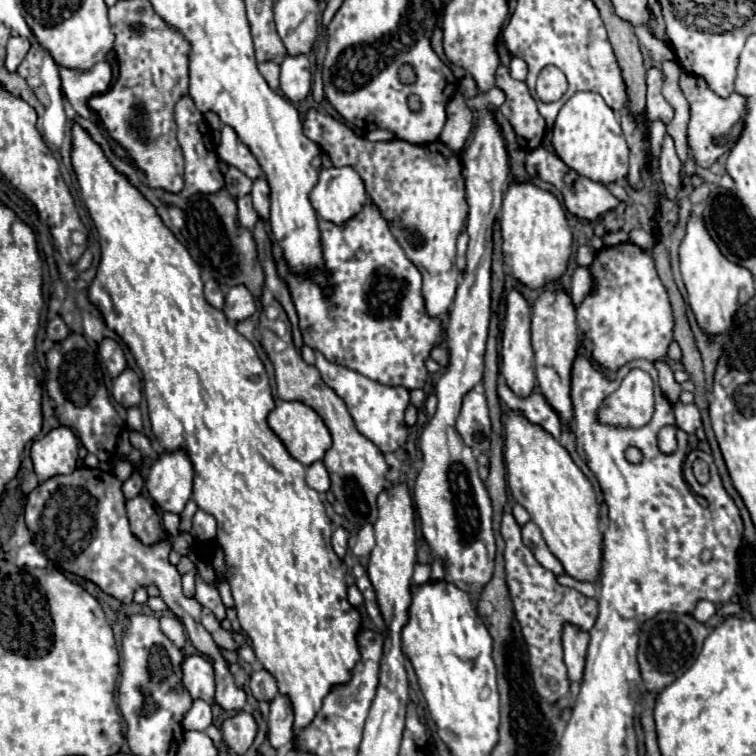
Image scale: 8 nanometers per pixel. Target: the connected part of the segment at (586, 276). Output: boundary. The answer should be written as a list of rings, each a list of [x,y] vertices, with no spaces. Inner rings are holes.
[[[582,266],[576,268],[576,272],[572,274],[572,290],[570,290],[574,304],[578,306],[590,290],[592,290],[592,274],[590,274],[590,270],[582,268]]]

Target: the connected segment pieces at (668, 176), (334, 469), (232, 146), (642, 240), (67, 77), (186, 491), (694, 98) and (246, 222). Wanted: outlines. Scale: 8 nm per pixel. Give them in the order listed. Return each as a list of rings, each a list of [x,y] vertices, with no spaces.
[[[666,134],[664,142],[662,142],[662,148],[660,148],[660,176],[662,176],[662,182],[666,186],[666,194],[670,198],[676,198],[676,194],[678,194],[680,168],[682,168],[682,162],[676,154],[674,140],[672,140],[670,134]]]
[[[264,312],[260,314],[260,334],[262,334],[262,344],[268,352],[268,358],[272,360],[274,368],[276,368],[276,386],[278,386],[278,398],[282,400],[298,400],[304,402],[306,406],[314,408],[318,412],[318,416],[324,420],[324,424],[328,426],[330,434],[332,434],[332,448],[326,452],[324,456],[324,464],[330,472],[332,478],[332,492],[336,496],[336,500],[342,504],[344,508],[344,516],[356,526],[362,528],[364,524],[374,524],[376,522],[376,498],[382,490],[386,490],[388,486],[392,486],[392,482],[388,480],[390,474],[390,466],[384,458],[384,454],[378,450],[378,446],[374,442],[370,442],[368,438],[364,438],[356,426],[352,416],[348,414],[344,402],[334,394],[332,388],[328,388],[318,370],[310,368],[310,370],[296,370],[302,368],[302,356],[296,354],[294,344],[292,344],[292,334],[288,332],[282,340],[288,342],[288,350],[284,350],[282,354],[272,350],[272,344],[278,340],[278,336],[270,330],[272,322],[264,316]]]
[[[230,126],[222,128],[222,142],[218,146],[218,156],[230,164],[236,166],[240,172],[244,172],[248,178],[256,180],[256,178],[264,178],[264,172],[258,164],[258,160],[254,158],[254,154],[248,150],[248,146],[244,146],[240,142],[240,138],[236,136],[236,132]]]
[[[638,228],[638,230],[630,230],[630,232],[628,232],[628,240],[630,240],[632,244],[638,244],[638,246],[644,248],[644,250],[650,250],[650,248],[654,246],[656,236],[654,236],[652,232],[646,232],[646,230]]]
[[[98,62],[90,70],[70,70],[60,68],[62,94],[82,118],[90,118],[92,110],[88,108],[88,98],[104,94],[112,82],[112,68],[108,62]]]
[[[178,450],[160,454],[146,478],[146,494],[162,512],[180,514],[192,496],[194,470],[188,456]]]
[[[680,74],[680,88],[690,104],[690,122],[688,122],[688,145],[698,166],[712,166],[724,152],[728,152],[740,136],[742,130],[742,110],[744,98],[740,94],[730,94],[730,98],[716,96],[702,78],[692,74]]]
[[[242,196],[242,198],[236,200],[236,204],[238,204],[238,222],[240,222],[244,228],[252,230],[254,224],[258,222],[258,214],[256,214],[256,210],[252,208],[252,196]]]

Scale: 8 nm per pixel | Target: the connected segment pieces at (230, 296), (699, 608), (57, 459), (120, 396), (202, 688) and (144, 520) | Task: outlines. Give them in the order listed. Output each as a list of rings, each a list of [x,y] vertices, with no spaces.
[[[246,286],[230,288],[230,292],[226,294],[226,306],[224,306],[226,318],[238,324],[242,320],[248,320],[254,312],[256,312],[256,300],[246,290]]]
[[[700,600],[700,602],[696,604],[696,610],[692,612],[692,616],[694,616],[698,622],[708,622],[708,618],[710,618],[714,612],[716,612],[716,606],[714,606],[712,602]]]
[[[58,426],[32,444],[30,456],[40,480],[72,474],[78,460],[78,438],[66,426]]]
[[[124,370],[116,380],[114,380],[114,388],[112,388],[112,396],[118,404],[122,404],[124,408],[132,408],[138,406],[142,400],[142,388],[140,388],[140,380],[132,370]]]
[[[204,654],[186,656],[182,662],[182,684],[194,700],[214,704],[214,666]]]
[[[140,494],[140,496],[132,498],[132,500],[128,500],[126,510],[128,510],[130,528],[144,546],[152,546],[152,544],[162,540],[164,528],[160,524],[158,510],[146,496]]]

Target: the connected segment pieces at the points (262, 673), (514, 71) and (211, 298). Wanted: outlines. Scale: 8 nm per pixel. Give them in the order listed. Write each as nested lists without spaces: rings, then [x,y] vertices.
[[[264,668],[252,672],[250,690],[252,690],[256,700],[266,700],[266,702],[270,702],[278,694],[278,686],[276,686],[274,676],[268,670],[264,670]]]
[[[512,58],[512,62],[510,62],[510,74],[512,74],[512,78],[516,78],[516,80],[526,80],[528,64],[526,64],[522,58]]]
[[[208,280],[204,284],[204,296],[214,308],[222,308],[224,306],[224,292],[222,292],[222,288],[220,288],[220,284],[216,280]]]

